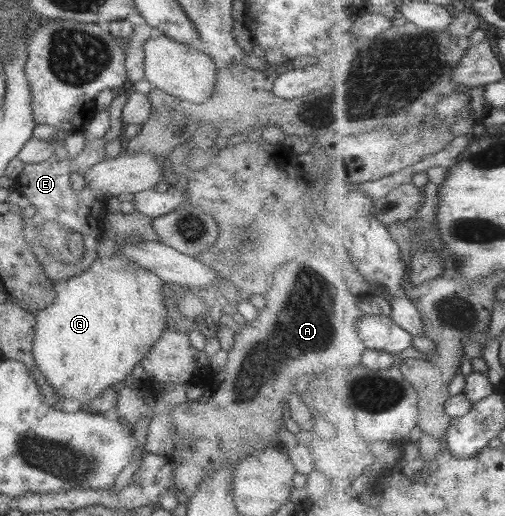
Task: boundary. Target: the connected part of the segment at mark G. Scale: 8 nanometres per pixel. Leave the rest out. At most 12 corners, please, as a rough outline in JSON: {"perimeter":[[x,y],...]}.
{"perimeter":[[123,254],[35,316],[35,367],[81,408],[166,329],[164,282]]}

